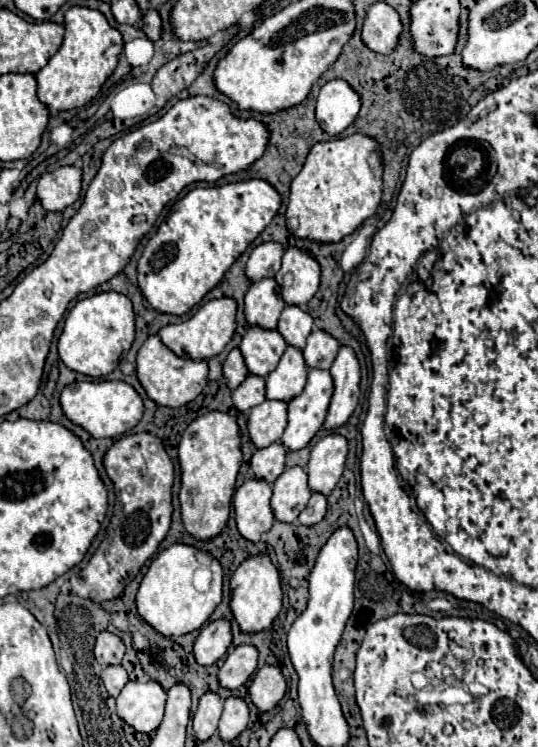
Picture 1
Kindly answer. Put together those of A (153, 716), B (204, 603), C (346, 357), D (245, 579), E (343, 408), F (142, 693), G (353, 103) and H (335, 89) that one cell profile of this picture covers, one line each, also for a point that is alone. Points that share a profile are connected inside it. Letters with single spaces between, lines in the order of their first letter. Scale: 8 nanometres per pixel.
A F
B
C E
D
G H

